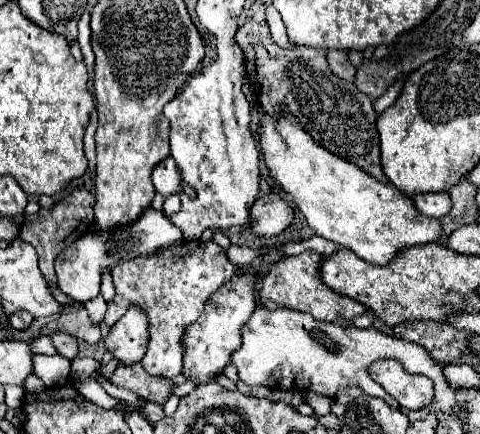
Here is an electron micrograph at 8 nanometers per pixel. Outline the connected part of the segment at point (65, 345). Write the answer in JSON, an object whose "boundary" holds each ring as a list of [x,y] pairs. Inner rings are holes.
{"boundary":[[[56,331],[50,335],[52,339],[52,345],[56,347],[56,351],[66,357],[66,359],[74,359],[76,353],[78,353],[78,345],[76,345],[76,339],[68,333],[62,333],[62,331]]]}

